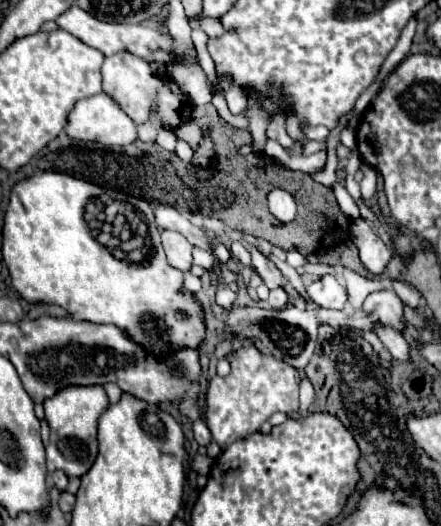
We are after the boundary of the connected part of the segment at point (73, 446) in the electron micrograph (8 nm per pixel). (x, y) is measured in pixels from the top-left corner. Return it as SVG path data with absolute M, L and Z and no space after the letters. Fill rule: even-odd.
M67 387L67 391L59 391L55 399L47 399L45 417L51 429L51 443L47 447L47 471L63 471L67 477L83 477L97 457L97 421L101 413L109 407L109 397L103 387Z

